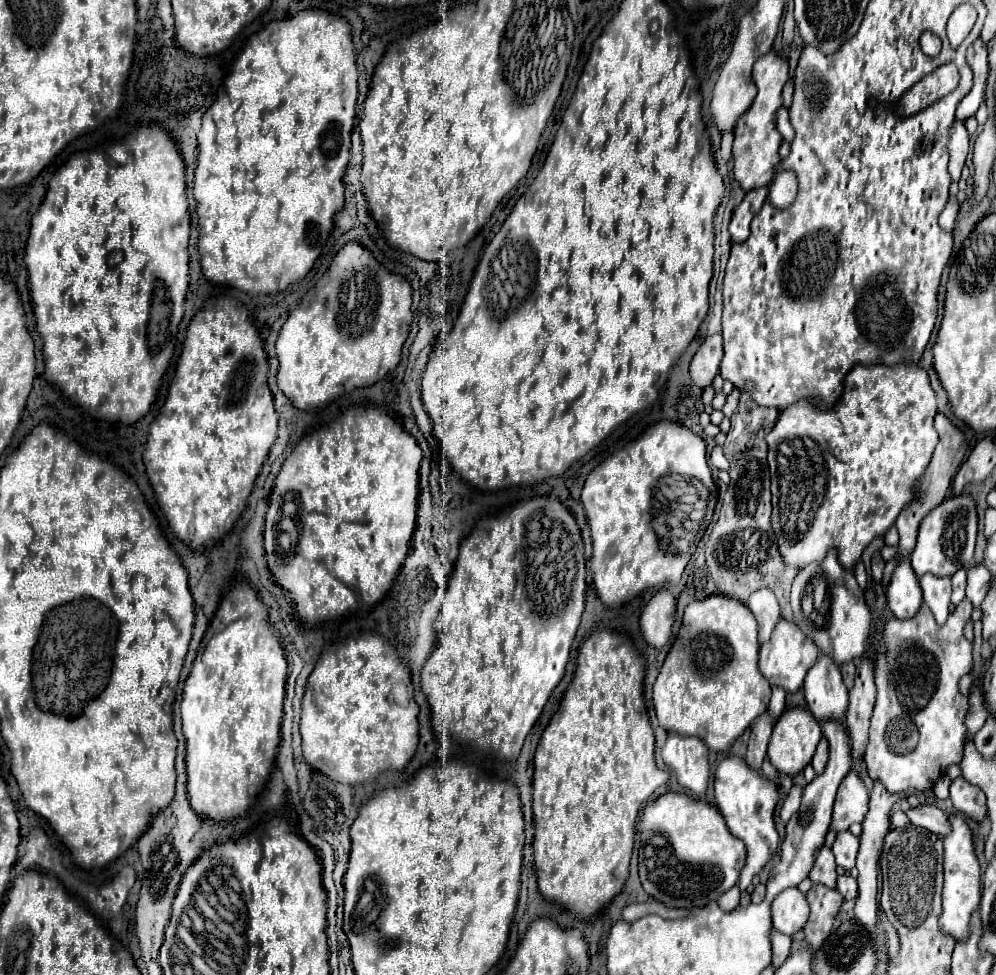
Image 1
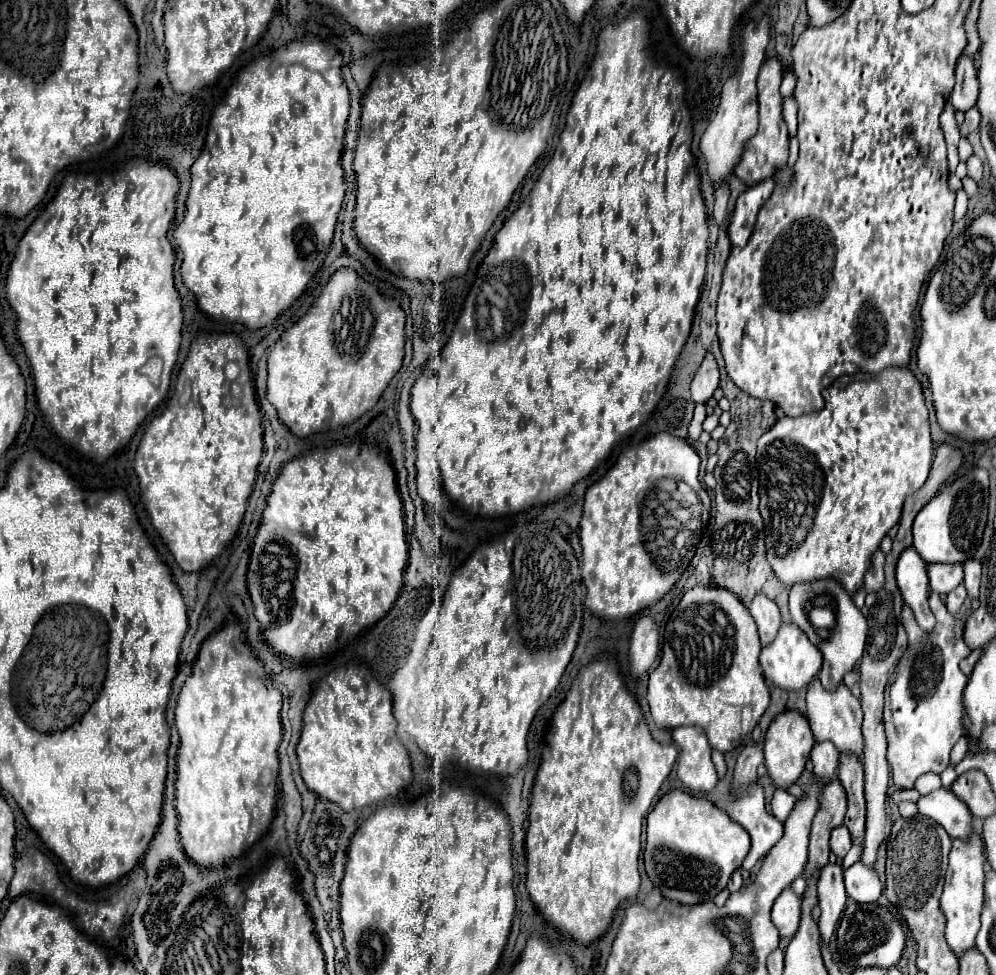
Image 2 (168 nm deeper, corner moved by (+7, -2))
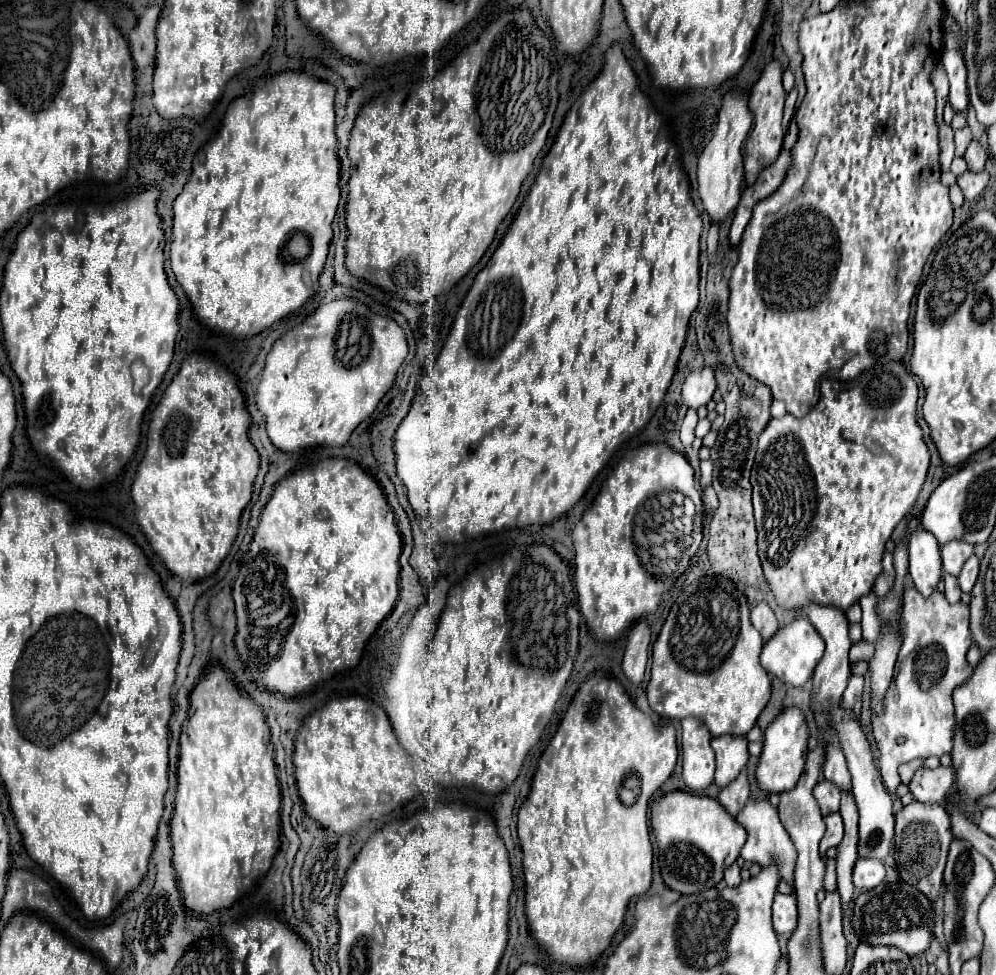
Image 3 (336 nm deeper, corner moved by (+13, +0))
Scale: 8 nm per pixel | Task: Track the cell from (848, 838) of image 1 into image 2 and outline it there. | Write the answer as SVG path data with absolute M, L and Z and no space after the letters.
M837 826L833 832L831 832L831 840L829 840L829 846L831 846L831 852L837 856L837 858L845 858L845 854L849 852L851 848L851 834L845 826Z

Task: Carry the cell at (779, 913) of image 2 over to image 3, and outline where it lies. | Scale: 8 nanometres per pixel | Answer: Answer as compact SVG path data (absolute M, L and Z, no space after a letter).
M775 894L773 928L777 934L793 932L797 928L797 900L795 894Z

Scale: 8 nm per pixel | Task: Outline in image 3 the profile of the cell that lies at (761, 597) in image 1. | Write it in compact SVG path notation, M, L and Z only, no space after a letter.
M759 602L751 608L751 622L753 626L761 632L763 640L771 638L777 630L779 630L779 624L777 624L777 618L773 614L773 610L769 608L767 602Z

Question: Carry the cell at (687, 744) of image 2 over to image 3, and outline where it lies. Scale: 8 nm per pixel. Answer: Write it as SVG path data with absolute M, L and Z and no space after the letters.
M683 718L683 780L685 784L701 792L709 788L715 774L715 754L709 746L711 734L699 718Z

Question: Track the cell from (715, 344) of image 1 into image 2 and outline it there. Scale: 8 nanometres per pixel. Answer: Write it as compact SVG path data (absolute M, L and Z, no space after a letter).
M707 352L703 362L701 362L701 366L699 366L699 370L693 376L691 398L695 402L705 404L713 396L717 386L719 386L719 368L717 368L717 362L715 362L713 354Z

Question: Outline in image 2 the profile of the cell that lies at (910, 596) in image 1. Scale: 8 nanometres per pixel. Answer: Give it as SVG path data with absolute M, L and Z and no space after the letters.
M907 548L899 556L895 576L897 576L897 586L899 586L903 602L913 610L913 616L919 628L929 632L935 626L935 618L927 604L929 580L925 576L925 568L927 564L913 552L913 548Z

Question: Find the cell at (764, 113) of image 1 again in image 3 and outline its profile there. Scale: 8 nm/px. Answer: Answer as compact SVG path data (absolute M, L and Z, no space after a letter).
M771 62L765 66L761 78L757 80L757 84L751 88L751 96L749 96L749 106L753 112L753 128L749 132L749 140L745 142L745 180L747 184L755 184L757 174L771 166L779 152L781 152L781 144L783 144L783 126L781 126L781 118L783 118L783 106L785 106L785 98L787 92L783 90L781 84L781 76L783 76L783 68L779 66L779 62Z

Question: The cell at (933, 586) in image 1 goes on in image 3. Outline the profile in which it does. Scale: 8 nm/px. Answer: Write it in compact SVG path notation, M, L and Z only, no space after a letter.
M947 542L941 546L941 556L943 556L943 572L959 576L965 560L973 554L975 544L969 542Z

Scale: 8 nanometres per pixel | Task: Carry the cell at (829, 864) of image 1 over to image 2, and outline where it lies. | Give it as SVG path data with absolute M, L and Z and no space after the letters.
M827 864L821 870L821 876L817 880L817 902L821 908L819 916L819 932L825 944L831 942L833 932L837 928L837 922L845 910L847 894L845 894L845 884L841 876L843 868L839 864Z

